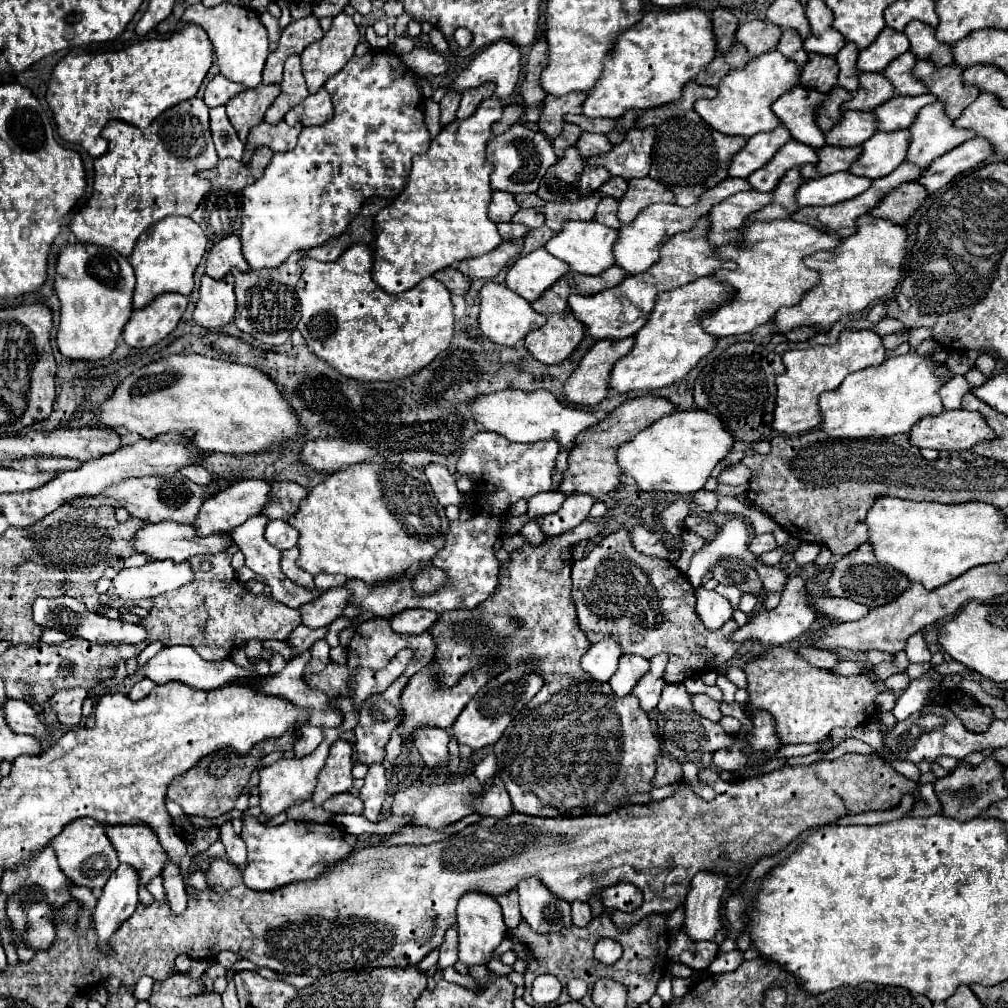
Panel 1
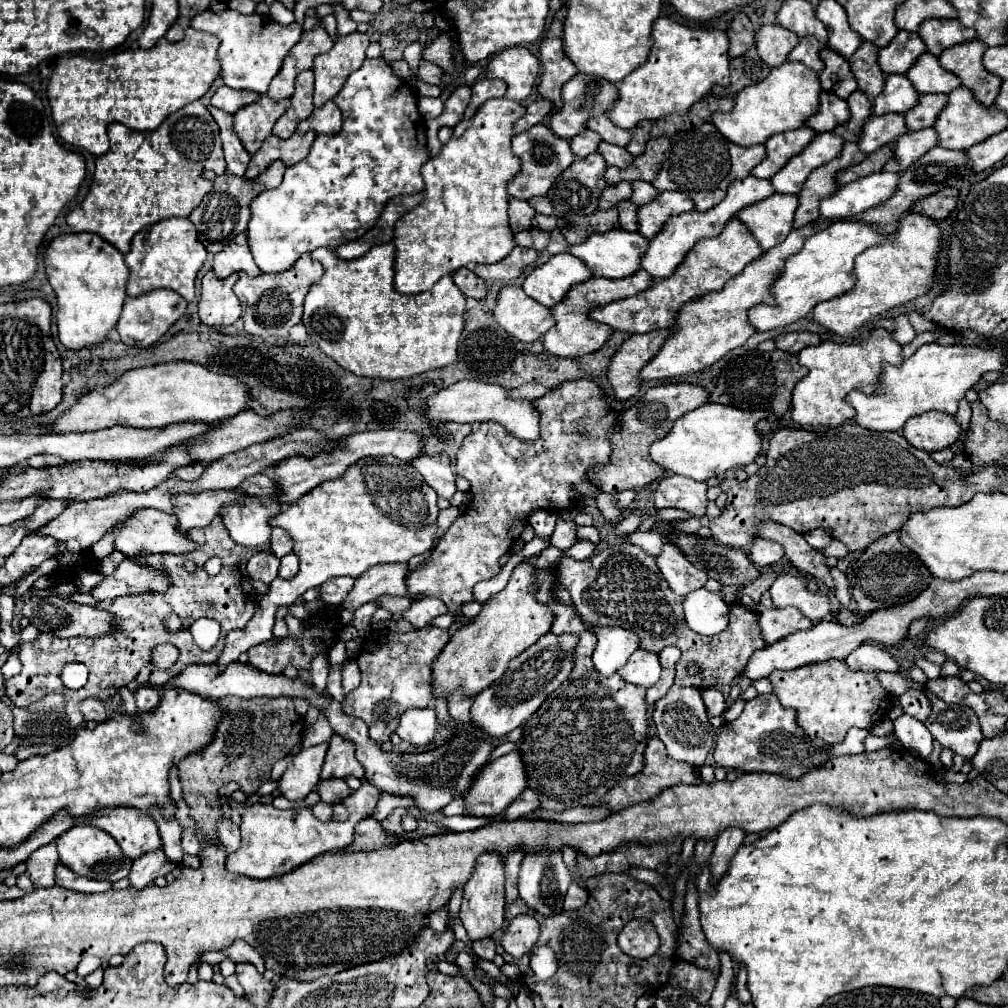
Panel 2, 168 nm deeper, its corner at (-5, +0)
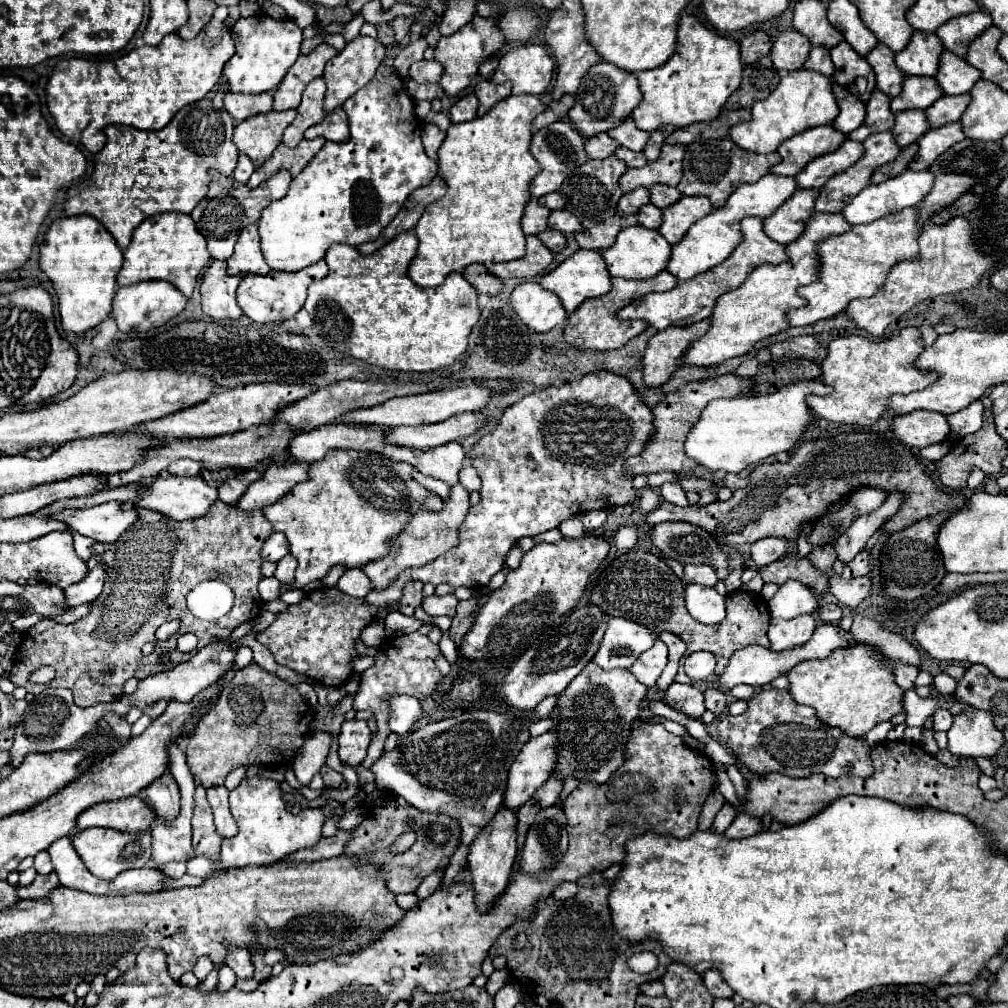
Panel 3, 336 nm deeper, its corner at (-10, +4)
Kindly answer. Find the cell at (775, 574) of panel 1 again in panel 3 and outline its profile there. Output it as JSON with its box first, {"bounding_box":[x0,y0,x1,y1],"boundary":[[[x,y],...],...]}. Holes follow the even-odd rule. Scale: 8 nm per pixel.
{"bounding_box":[767,580,819,618],"boundary":[[[789,580],[779,586],[777,594],[767,602],[773,618],[793,618],[799,614],[813,614],[819,608],[815,592],[797,582]]]}

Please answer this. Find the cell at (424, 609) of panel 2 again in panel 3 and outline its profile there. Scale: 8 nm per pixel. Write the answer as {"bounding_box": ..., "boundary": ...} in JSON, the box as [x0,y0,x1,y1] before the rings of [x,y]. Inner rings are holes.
{"bounding_box":[423,594,457,618],"boundary":[[[447,594],[447,596],[429,596],[423,600],[423,610],[429,616],[439,616],[445,614],[449,618],[455,616],[455,608],[457,608],[457,598],[455,594]]]}

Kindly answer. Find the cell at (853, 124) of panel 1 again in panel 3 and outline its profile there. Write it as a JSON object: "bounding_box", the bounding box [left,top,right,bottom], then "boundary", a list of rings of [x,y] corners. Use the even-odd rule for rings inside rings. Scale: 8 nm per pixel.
{"bounding_box":[891,110,929,148],"boundary":[[[903,110],[895,114],[895,126],[891,128],[891,134],[895,138],[895,144],[903,148],[925,134],[927,128],[929,124],[925,122],[923,110]]]}

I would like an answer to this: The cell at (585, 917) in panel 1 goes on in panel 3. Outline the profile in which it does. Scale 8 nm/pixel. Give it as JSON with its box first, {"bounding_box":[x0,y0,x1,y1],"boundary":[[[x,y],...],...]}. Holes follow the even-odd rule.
{"bounding_box":[553,882,577,900],"boundary":[[[563,882],[563,884],[559,884],[559,886],[555,888],[553,898],[557,898],[557,900],[569,900],[569,898],[573,898],[575,894],[577,894],[577,884],[575,884],[575,882]]]}

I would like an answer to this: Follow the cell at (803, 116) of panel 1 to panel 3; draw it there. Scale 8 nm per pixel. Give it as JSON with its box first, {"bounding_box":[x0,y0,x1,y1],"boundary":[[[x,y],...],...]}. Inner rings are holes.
{"bounding_box":[831,86,865,134],"boundary":[[[833,86],[833,94],[839,106],[839,114],[831,126],[843,134],[857,130],[865,118],[865,104],[859,102],[853,94],[849,94],[849,90],[841,86]]]}

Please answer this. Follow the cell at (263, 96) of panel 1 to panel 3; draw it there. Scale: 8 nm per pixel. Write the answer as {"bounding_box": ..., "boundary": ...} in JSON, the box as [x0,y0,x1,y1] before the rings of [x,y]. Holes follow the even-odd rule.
{"bounding_box":[233,110,295,166],"boundary":[[[271,110],[265,114],[249,116],[245,122],[235,126],[233,142],[235,146],[245,152],[255,166],[261,166],[273,150],[281,142],[281,134],[285,126],[289,126],[295,118],[295,110]]]}

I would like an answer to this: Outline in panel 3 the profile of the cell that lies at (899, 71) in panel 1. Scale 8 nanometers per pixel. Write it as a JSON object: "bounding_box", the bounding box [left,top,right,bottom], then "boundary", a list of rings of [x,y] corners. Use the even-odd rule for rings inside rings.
{"bounding_box":[935,50,981,94],"boundary":[[[947,50],[941,54],[935,80],[943,94],[967,94],[979,78],[981,72],[969,66],[961,56],[955,56]]]}

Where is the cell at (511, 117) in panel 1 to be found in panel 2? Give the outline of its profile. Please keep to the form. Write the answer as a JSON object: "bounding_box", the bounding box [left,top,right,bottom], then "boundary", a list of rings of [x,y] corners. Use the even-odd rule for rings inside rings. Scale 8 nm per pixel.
{"bounding_box":[514,100,554,132],"boundary":[[[534,100],[528,108],[526,108],[526,114],[514,124],[514,132],[524,132],[536,124],[540,124],[550,112],[552,112],[554,104],[548,102],[548,100]]]}

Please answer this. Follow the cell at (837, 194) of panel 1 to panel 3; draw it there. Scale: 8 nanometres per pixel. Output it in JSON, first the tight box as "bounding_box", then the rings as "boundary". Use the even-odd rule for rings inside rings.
{"bounding_box":[841,170,933,224],"boundary":[[[905,170],[903,174],[889,178],[881,184],[869,184],[865,186],[857,196],[851,198],[851,202],[841,210],[841,214],[845,216],[845,220],[849,224],[865,224],[865,222],[873,222],[877,218],[883,218],[885,214],[891,212],[899,212],[903,208],[909,206],[917,206],[921,202],[921,196],[925,196],[931,190],[933,184],[933,174],[923,170],[923,172],[915,172],[915,170]]]}

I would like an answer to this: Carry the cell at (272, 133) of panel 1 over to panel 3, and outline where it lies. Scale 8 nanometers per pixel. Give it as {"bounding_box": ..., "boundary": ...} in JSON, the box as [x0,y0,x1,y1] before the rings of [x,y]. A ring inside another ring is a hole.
{"bounding_box":[247,138,325,188],"boundary":[[[325,138],[301,140],[295,148],[289,148],[289,146],[285,146],[285,144],[279,144],[279,146],[275,148],[275,152],[263,162],[263,166],[259,166],[259,168],[251,174],[247,186],[249,186],[249,188],[257,188],[263,180],[271,178],[271,176],[273,176],[277,170],[281,170],[281,168],[287,168],[293,176],[299,174],[299,172],[305,168],[305,164],[321,150],[323,144],[325,144]]]}

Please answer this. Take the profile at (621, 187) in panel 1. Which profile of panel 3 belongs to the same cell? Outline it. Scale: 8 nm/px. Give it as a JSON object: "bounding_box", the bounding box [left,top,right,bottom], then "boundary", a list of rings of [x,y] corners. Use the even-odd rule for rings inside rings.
{"bounding_box":[649,184,681,208],"boundary":[[[657,184],[657,186],[651,186],[651,188],[649,188],[649,200],[651,200],[651,204],[655,204],[657,208],[663,208],[663,206],[673,204],[679,196],[681,196],[681,194],[679,194],[673,186]]]}

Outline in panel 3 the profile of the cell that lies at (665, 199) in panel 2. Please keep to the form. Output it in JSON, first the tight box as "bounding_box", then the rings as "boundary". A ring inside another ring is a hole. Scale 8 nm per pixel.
{"bounding_box":[659,196,713,242],"boundary":[[[681,196],[673,206],[663,208],[663,222],[659,226],[659,234],[669,242],[679,242],[689,226],[703,218],[703,214],[709,214],[713,210],[711,202],[705,196]]]}

